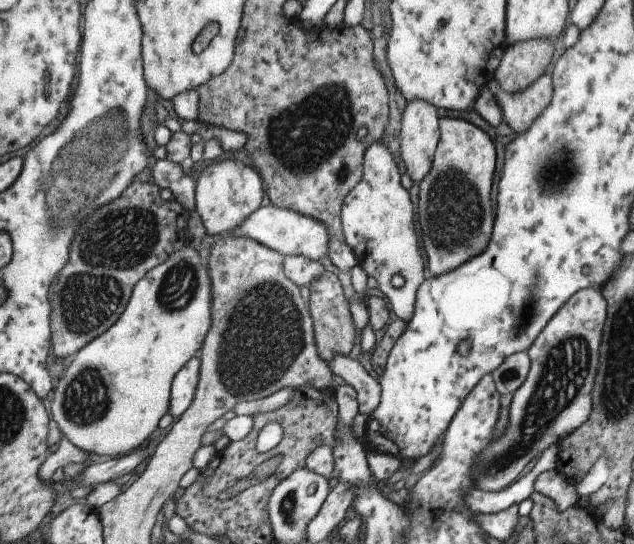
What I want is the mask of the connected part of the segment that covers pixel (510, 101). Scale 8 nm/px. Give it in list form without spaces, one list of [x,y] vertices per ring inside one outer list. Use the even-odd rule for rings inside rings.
[[[549,74],[538,76],[527,88],[516,93],[506,93],[495,80],[487,84],[502,112],[502,121],[513,134],[525,132],[552,97],[552,78]]]

